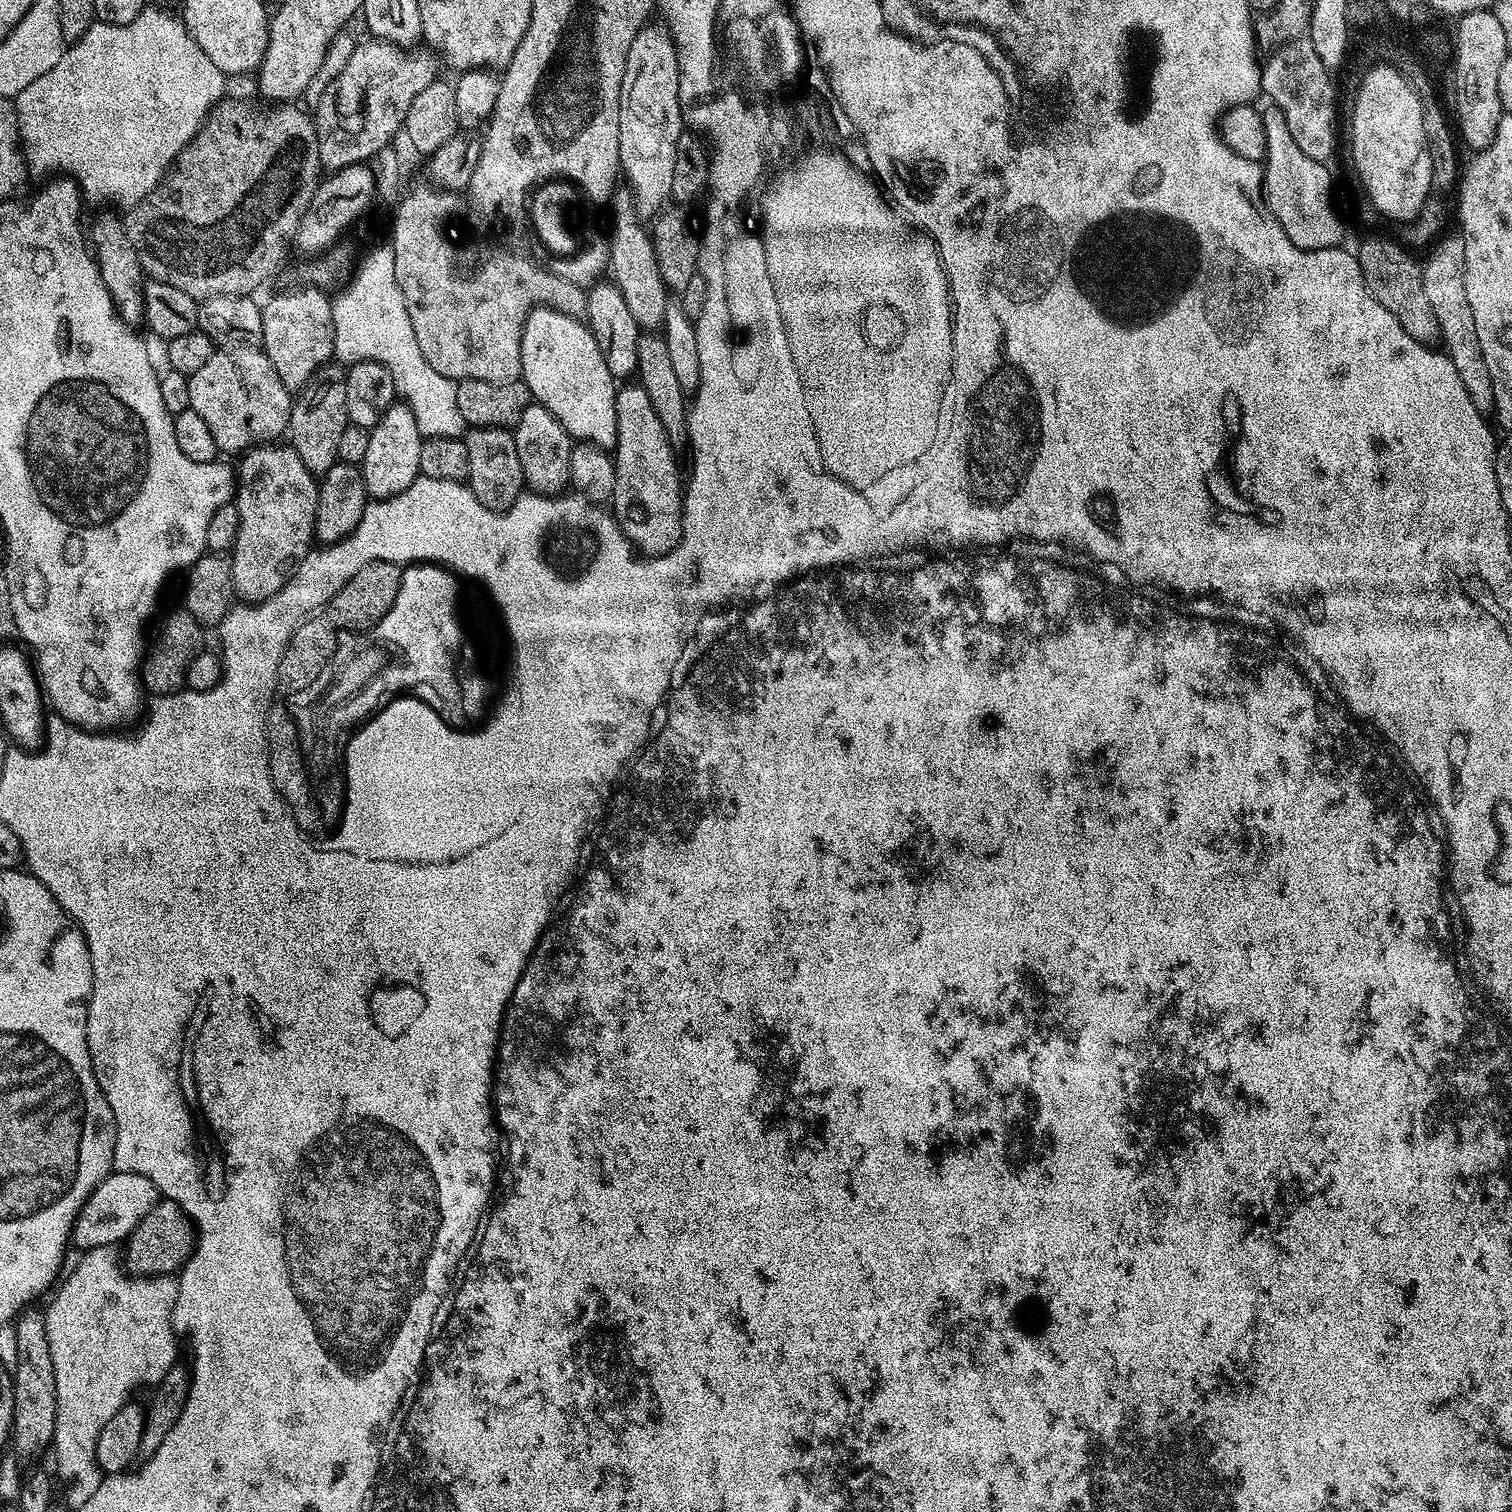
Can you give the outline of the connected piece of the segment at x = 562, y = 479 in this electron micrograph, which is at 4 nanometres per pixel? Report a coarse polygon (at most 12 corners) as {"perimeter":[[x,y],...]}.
{"perimeter":[[540,404],[514,435],[525,485],[538,496],[570,484],[572,437]]}

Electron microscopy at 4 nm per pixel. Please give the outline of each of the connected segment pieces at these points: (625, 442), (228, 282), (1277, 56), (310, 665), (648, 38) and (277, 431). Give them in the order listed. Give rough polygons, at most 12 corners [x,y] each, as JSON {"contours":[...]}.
{"contours":[[[638,382],[616,393],[610,511],[641,557],[684,525],[677,449]],[[225,98],[122,223],[151,279],[247,296],[322,179],[295,103]],[[1289,40],[1260,70],[1302,154],[1331,161],[1338,96],[1312,41]],[[364,564],[295,632],[275,695],[321,679],[342,632],[374,627],[401,588],[401,565]],[[655,22],[630,42],[620,170],[636,215],[669,203],[686,128],[680,56]],[[256,346],[188,377],[221,453],[288,431],[293,393]]]}

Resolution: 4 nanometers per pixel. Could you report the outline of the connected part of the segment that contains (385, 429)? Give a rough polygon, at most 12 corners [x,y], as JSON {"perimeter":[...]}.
{"perimeter":[[393,403],[370,429],[358,465],[372,500],[420,475],[414,414]]}

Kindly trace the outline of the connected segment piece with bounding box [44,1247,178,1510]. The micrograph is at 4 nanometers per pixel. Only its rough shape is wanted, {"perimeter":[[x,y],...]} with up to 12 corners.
{"perimeter":[[89,1248],[44,1312],[63,1503],[178,1360],[172,1276]]}

